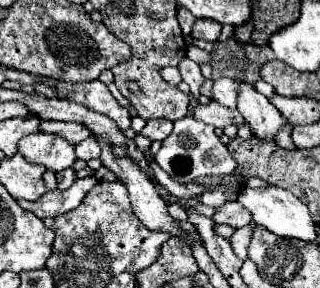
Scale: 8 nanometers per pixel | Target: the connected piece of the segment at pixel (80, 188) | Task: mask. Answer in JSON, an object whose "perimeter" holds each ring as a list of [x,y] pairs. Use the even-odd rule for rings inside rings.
{"perimeter":[[[88,176],[88,178],[78,178],[68,190],[52,190],[48,194],[44,194],[40,200],[36,202],[28,202],[28,200],[18,200],[20,208],[36,214],[38,218],[56,218],[60,214],[66,214],[68,210],[76,208],[84,196],[98,184],[96,176]]]}

